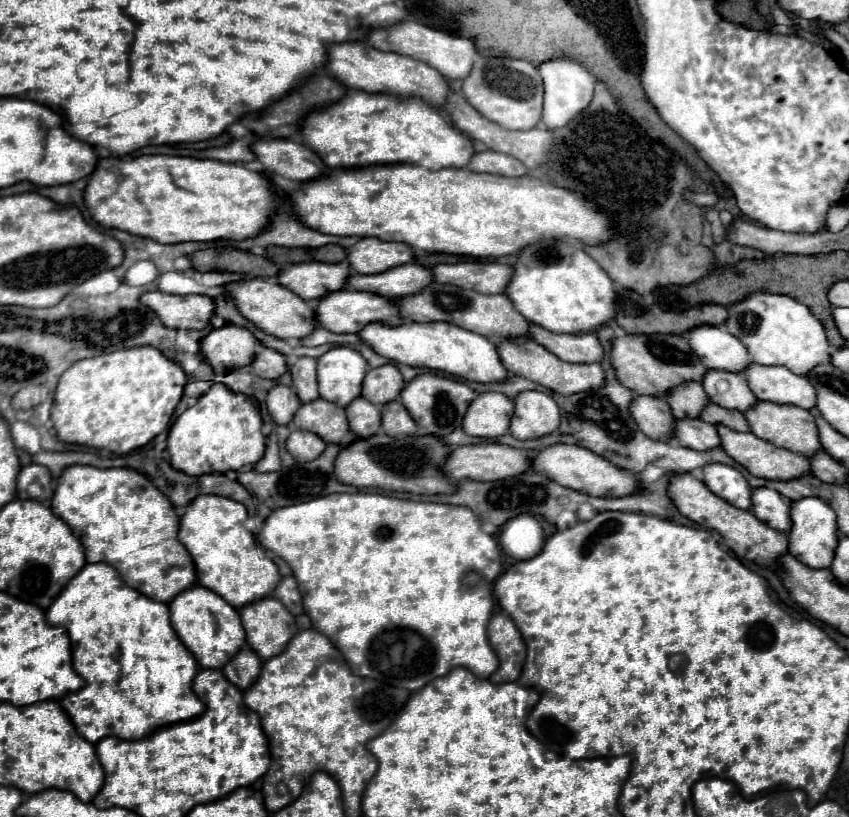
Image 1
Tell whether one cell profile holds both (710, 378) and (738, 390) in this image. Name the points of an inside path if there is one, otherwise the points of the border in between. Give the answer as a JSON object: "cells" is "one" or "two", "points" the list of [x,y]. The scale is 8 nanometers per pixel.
{"cells":"one","points":[[731,377]]}

